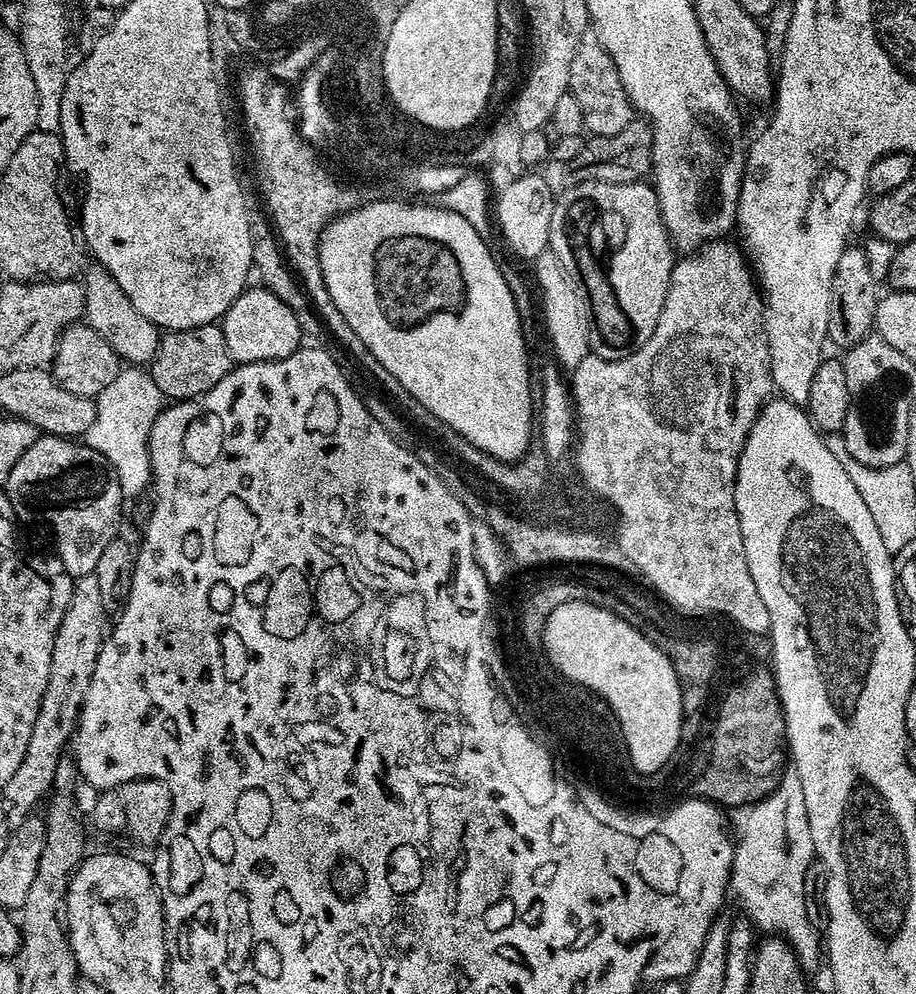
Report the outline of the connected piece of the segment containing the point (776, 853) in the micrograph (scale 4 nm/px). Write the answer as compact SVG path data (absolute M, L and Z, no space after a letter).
M790 764L781 773L777 786L773 792L754 804L744 824L742 836L735 845L732 858L732 872L729 880L731 893L740 898L745 910L752 916L751 921L768 934L779 934L788 941L799 960L800 969L805 977L822 970L822 938L819 931L810 926L809 913L805 902L805 876L806 870L814 862L813 839L810 833L809 819L806 815L806 802L803 797L802 780L795 765Z

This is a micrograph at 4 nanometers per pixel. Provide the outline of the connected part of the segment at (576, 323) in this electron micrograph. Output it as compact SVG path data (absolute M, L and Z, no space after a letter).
M551 250L538 254L534 261L536 280L544 295L544 324L548 327L548 340L552 343L551 355L565 369L571 370L593 351L594 321L592 319L592 299L580 281L580 273L569 261L558 258Z

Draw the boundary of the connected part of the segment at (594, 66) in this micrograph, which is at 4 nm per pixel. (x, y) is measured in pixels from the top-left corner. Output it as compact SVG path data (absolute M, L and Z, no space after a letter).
M595 31L584 32L582 42L578 42L578 50L574 50L574 59L570 62L568 91L574 94L574 98L578 98L578 106L582 106L585 133L592 136L613 136L632 124L634 109L626 94L626 86L622 86L618 66L614 64L614 58Z

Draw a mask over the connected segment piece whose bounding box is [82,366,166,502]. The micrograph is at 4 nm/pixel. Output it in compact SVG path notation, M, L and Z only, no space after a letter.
M140 366L121 367L120 373L95 398L94 422L83 434L83 443L89 444L116 472L118 486L125 501L136 499L152 483L148 439L154 426L154 418L166 406L166 397L154 382L151 371Z

